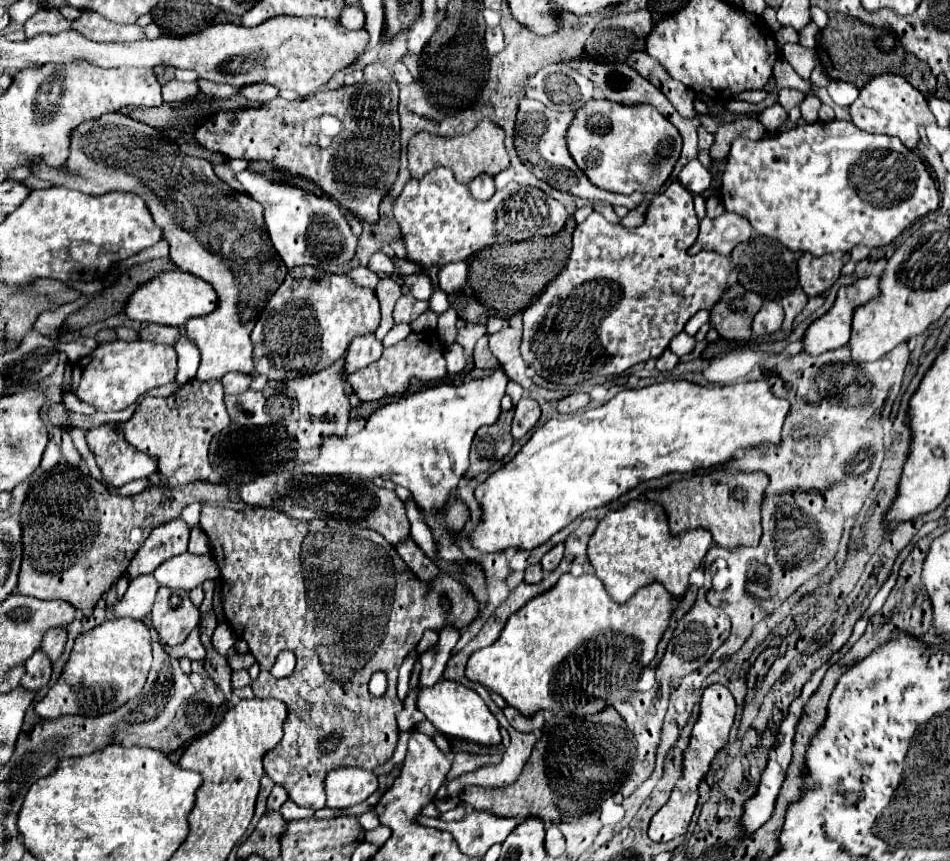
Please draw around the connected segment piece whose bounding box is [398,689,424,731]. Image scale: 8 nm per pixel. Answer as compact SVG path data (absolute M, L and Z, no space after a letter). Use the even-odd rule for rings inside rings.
M410 689L408 707L404 707L404 711L400 713L400 719L398 719L398 729L400 731L410 731L420 721L424 721L424 713L420 713L418 707L416 707L416 697L418 697L418 689Z

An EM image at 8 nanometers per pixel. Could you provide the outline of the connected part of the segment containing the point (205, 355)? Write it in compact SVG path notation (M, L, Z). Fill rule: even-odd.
M112 111L108 115L102 115L100 119L90 119L88 123L80 123L80 129L72 133L70 157L64 167L44 167L44 163L26 165L30 167L32 175L42 181L48 181L58 187L64 185L68 189L78 189L88 195L104 195L112 191L140 195L150 209L154 223L162 229L164 239L168 241L172 263L182 271L200 275L218 293L218 305L212 315L188 319L188 323L184 325L188 339L200 349L200 367L196 379L222 379L228 371L254 373L250 333L268 299L276 293L282 279L286 277L286 269L282 269L282 259L268 239L262 219L262 205L258 201L224 183L214 173L210 161L180 153L176 143L172 153L172 141L168 141L162 131L142 121L136 121L120 111Z

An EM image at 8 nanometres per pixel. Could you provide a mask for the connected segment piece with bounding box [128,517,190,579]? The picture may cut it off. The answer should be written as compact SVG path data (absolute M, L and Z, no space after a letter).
M182 517L156 527L144 541L144 547L136 551L136 559L132 559L132 563L128 565L130 579L152 573L166 559L188 551L188 539L190 527Z

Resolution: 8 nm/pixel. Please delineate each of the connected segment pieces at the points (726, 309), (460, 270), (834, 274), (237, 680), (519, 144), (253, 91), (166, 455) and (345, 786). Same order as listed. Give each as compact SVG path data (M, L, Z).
M734 283L726 289L716 307L710 309L710 325L724 339L748 341L752 337L752 319L760 307L762 299L756 293Z
M448 263L438 271L438 287L446 295L458 293L462 289L462 285L466 283L466 275L468 275L466 263Z
M804 253L798 259L798 279L800 279L800 287L804 289L804 293L808 297L822 295L840 277L842 265L844 265L842 259L836 257L836 255L812 257L810 253Z
M242 669L237 671L232 671L232 687L245 687L250 685L252 679L248 673L248 670Z
M520 99L518 107L518 121L516 121L516 151L522 159L522 163L538 177L550 183L554 189L572 193L576 197L588 199L588 201L606 201L610 205L626 205L628 209L634 207L630 197L604 191L596 187L580 167L576 167L576 161L572 159L566 143L566 133L572 123L572 113L558 113L552 109L546 109L542 103L536 103L534 99Z
M264 81L244 85L244 87L240 89L240 93L242 93L248 101L264 101L264 103L270 101L270 99L274 99L274 97L278 97L278 89L272 87L270 83L264 83Z
M192 379L166 399L146 397L134 417L122 423L122 433L130 445L158 457L158 469L162 475L186 485L200 479L200 465L210 465L208 437L214 437L228 425L230 417L224 405L222 383L196 383L196 379Z
M344 767L326 775L324 789L328 807L348 809L356 803L362 803L378 789L378 777L360 767Z

